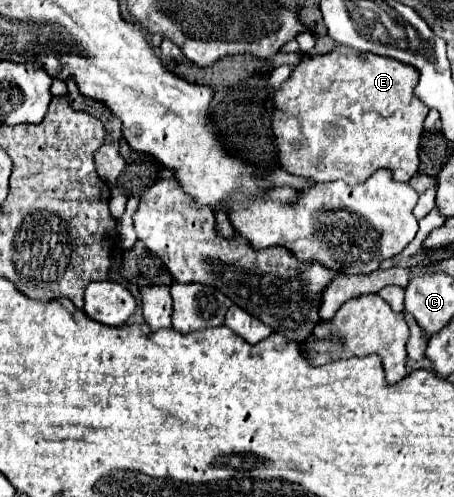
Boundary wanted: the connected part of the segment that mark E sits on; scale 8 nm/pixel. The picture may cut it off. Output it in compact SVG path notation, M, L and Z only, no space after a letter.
M337 46L333 52L299 60L289 80L285 80L273 96L271 126L281 168L311 184L333 180L361 184L379 168L391 170L395 182L409 182L419 168L417 150L423 120L429 112L429 108L413 94L415 84L415 68L377 54L357 54L349 46Z

